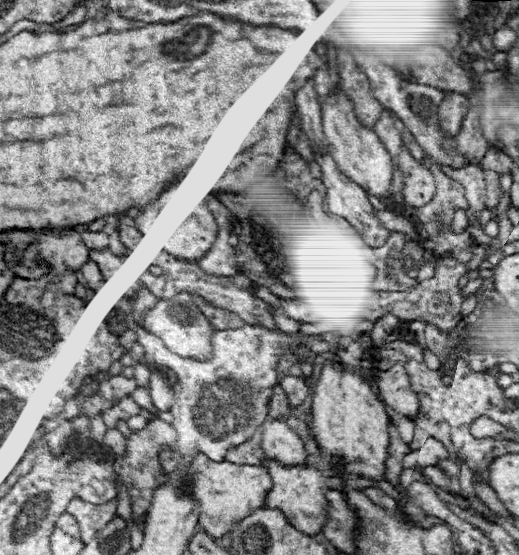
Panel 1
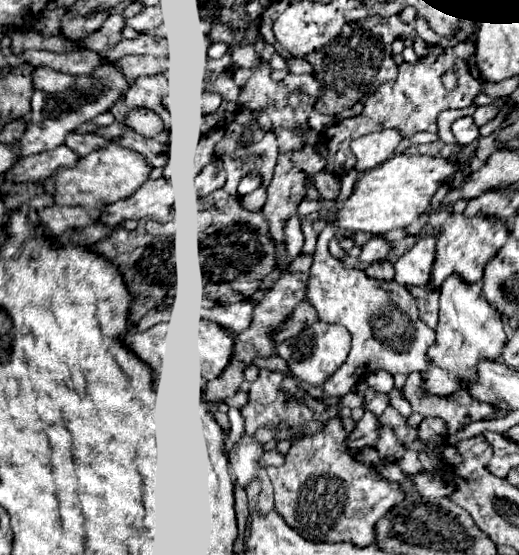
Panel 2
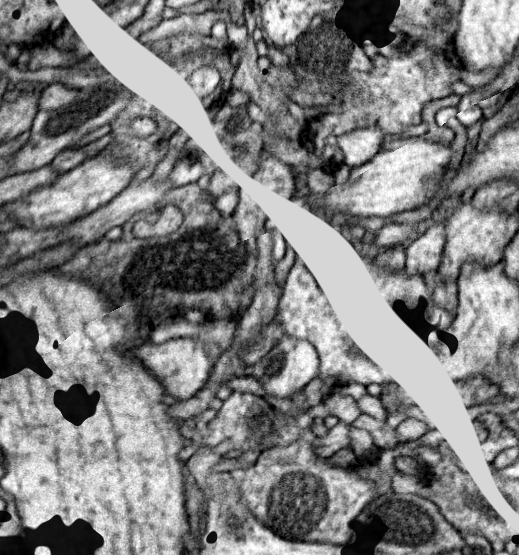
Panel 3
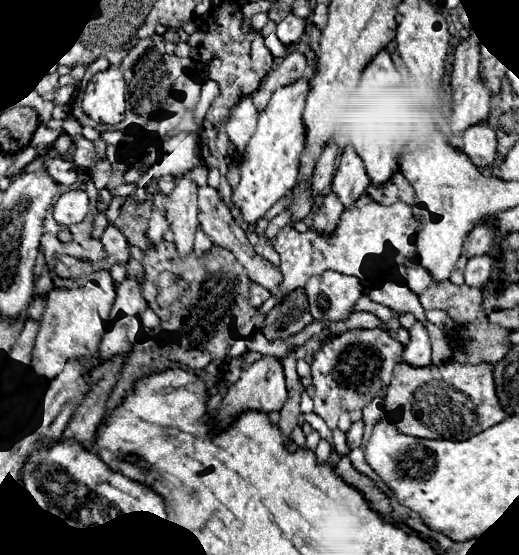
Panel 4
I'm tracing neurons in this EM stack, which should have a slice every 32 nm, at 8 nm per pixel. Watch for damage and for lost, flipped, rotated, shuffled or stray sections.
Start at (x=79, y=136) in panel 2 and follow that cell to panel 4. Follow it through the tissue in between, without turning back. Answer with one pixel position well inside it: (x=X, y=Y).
(x=36, y=310)

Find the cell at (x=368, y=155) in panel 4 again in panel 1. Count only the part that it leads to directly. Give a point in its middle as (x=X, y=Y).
(x=299, y=492)

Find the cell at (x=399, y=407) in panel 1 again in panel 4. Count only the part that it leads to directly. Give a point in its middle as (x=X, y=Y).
(x=245, y=119)

